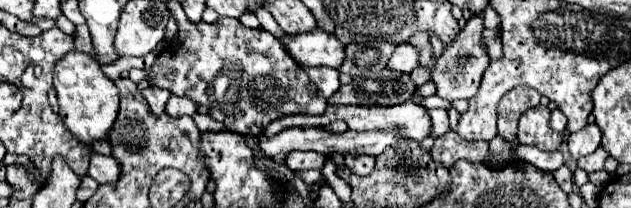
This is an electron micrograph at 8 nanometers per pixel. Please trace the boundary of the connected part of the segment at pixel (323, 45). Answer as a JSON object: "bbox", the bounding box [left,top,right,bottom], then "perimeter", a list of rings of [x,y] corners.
{"bbox":[282,28,346,68],"perimeter":[[[316,28],[312,34],[300,34],[296,38],[284,36],[282,44],[288,50],[288,54],[292,54],[292,58],[302,66],[340,68],[346,56],[346,46],[336,36],[320,28]]]}

